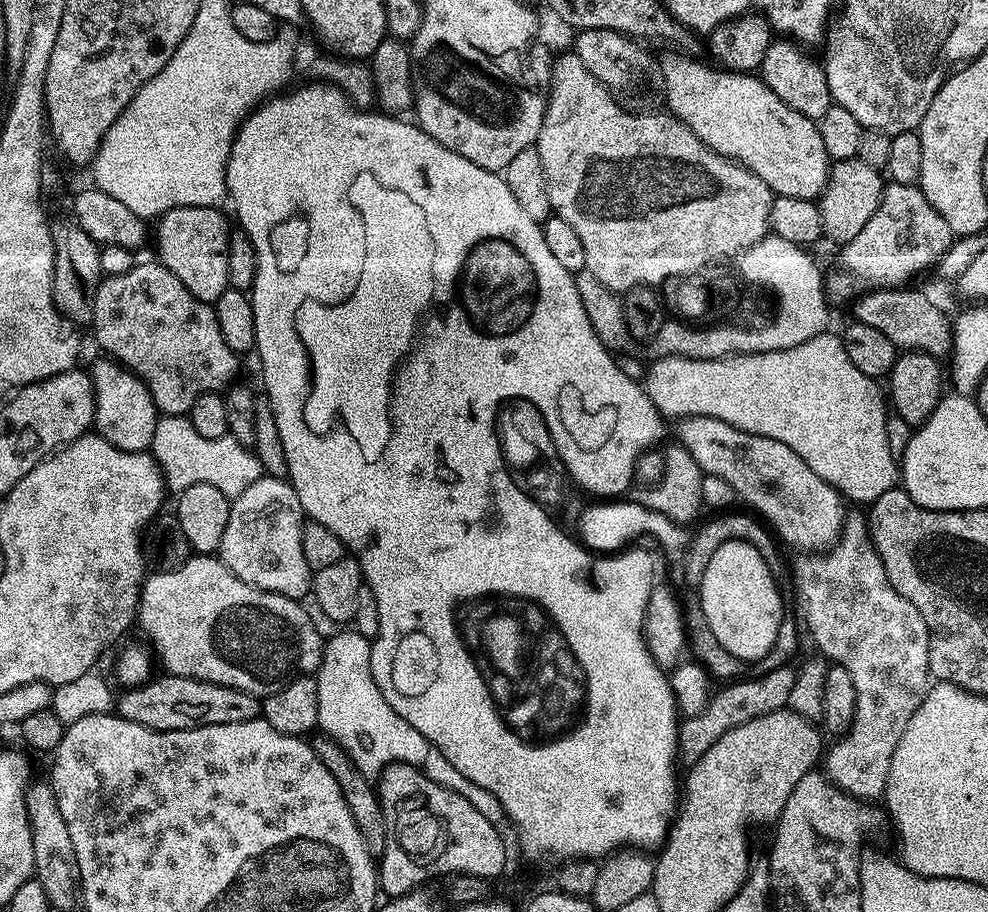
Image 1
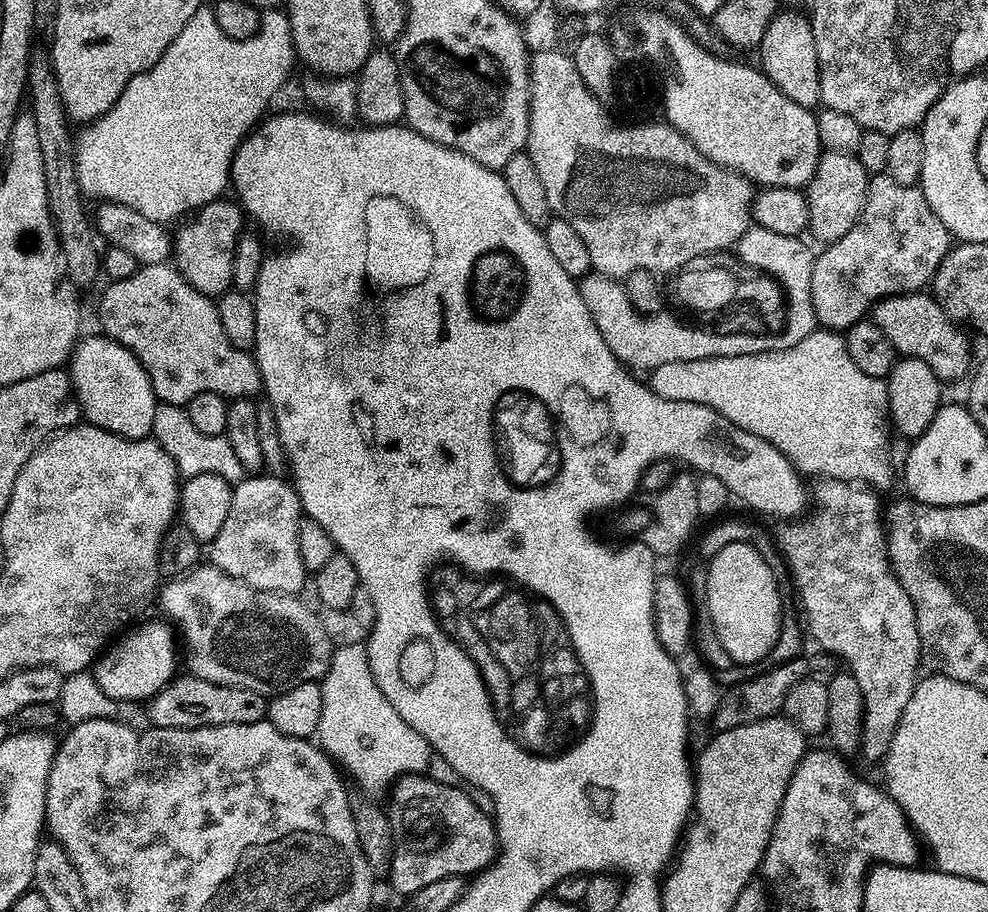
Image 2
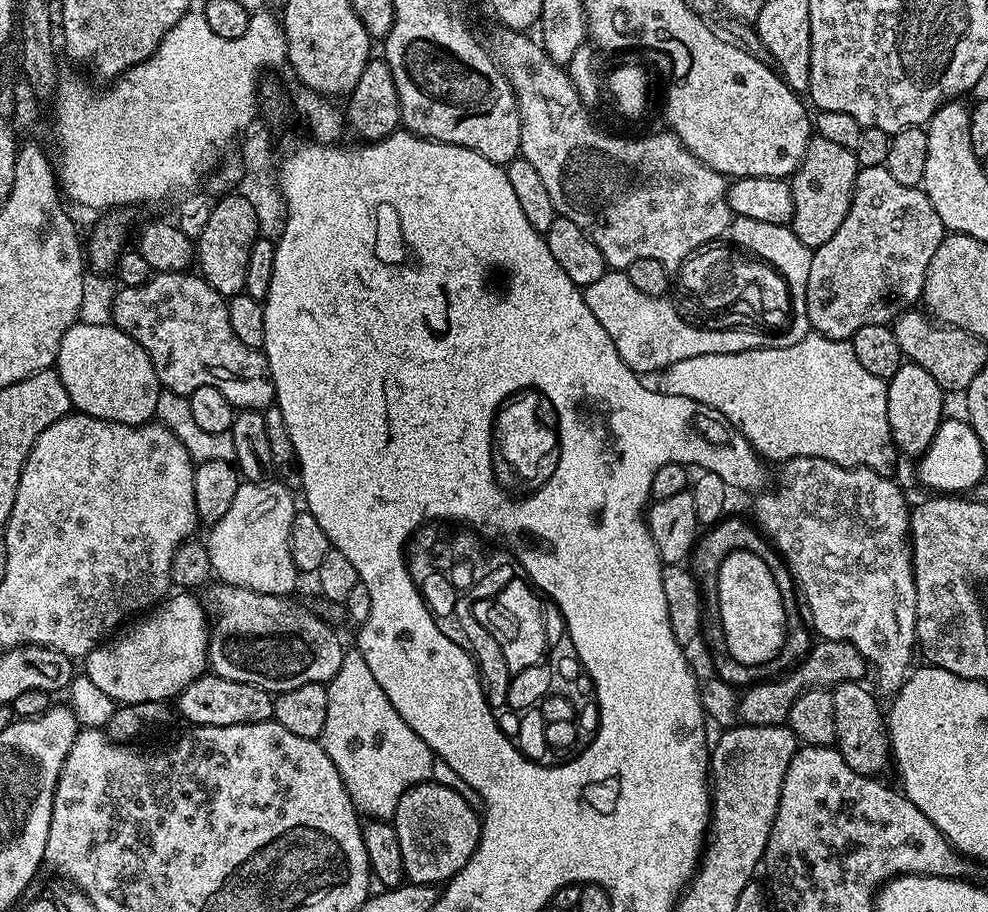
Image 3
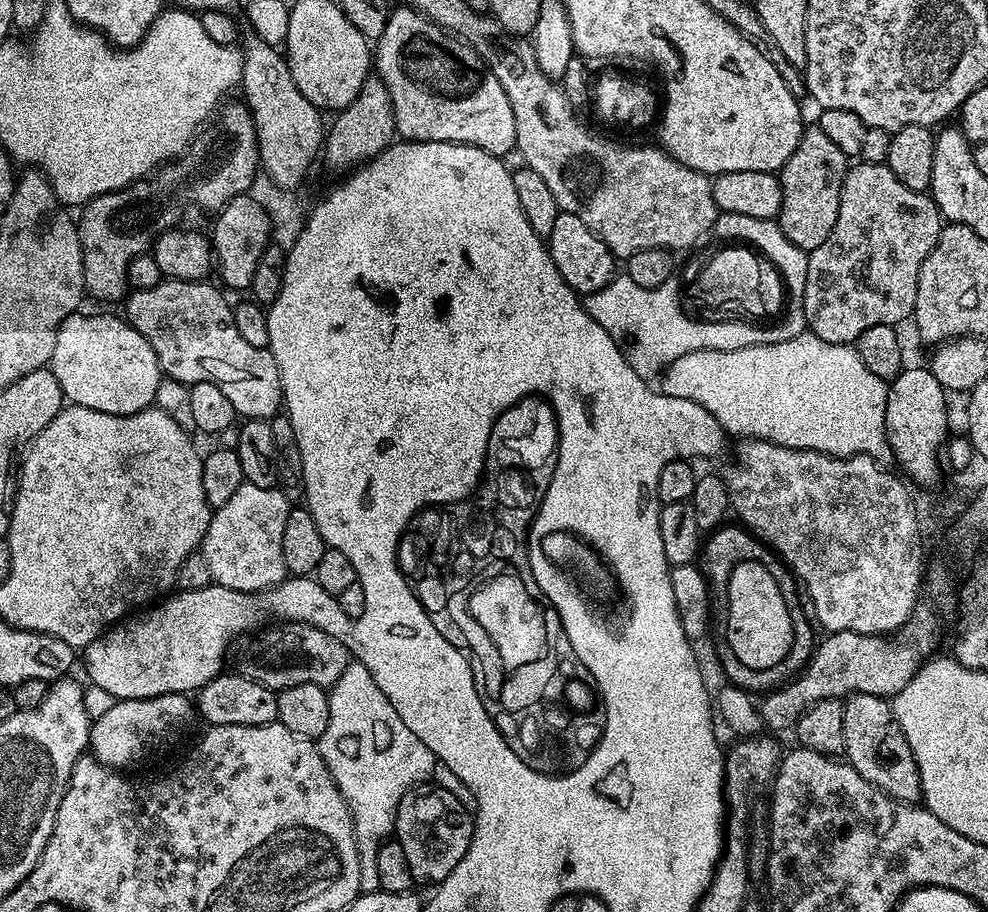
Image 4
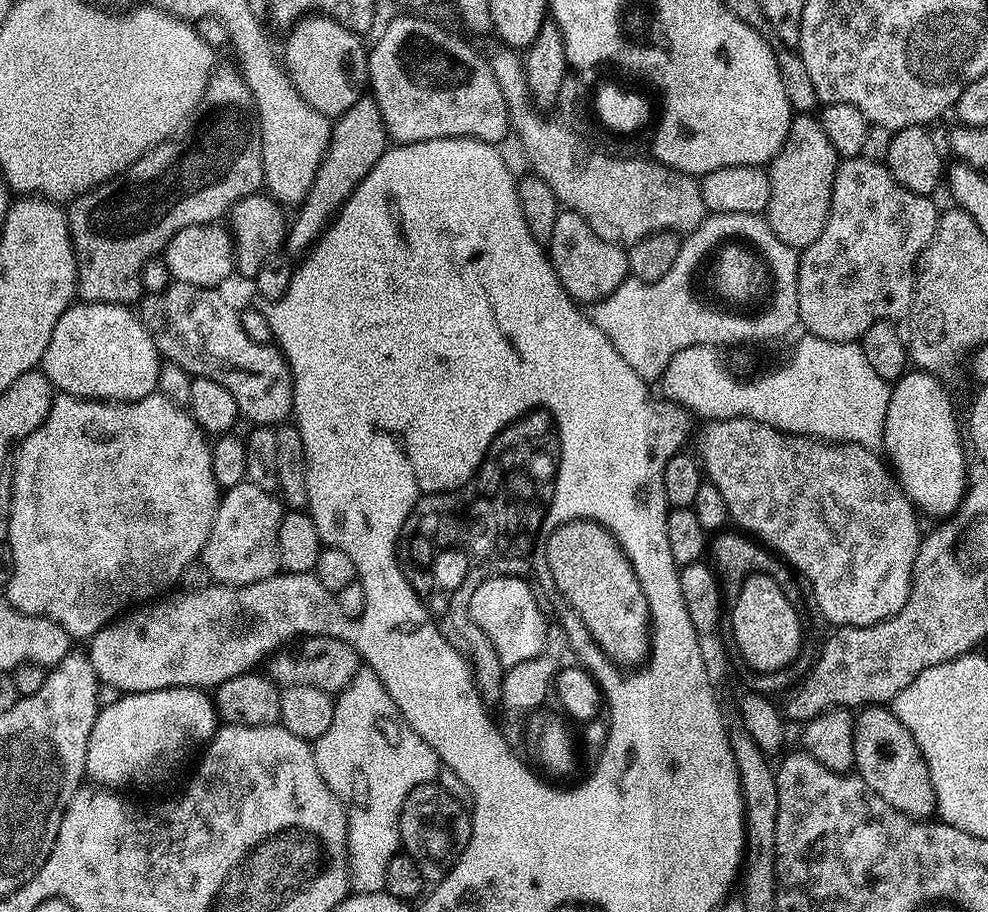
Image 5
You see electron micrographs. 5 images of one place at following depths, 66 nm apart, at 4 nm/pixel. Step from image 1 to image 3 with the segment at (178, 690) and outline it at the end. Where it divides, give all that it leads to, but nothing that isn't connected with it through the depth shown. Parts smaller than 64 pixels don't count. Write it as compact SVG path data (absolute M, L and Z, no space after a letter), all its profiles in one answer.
M203 674L197 680L190 682L186 685L184 689L180 692L174 700L174 705L178 711L180 711L180 716L184 720L189 720L189 725L199 726L205 728L206 726L242 726L243 724L253 724L254 722L266 722L274 717L274 696L269 689L263 688L262 686L250 686L250 682L245 680L231 680L230 678L222 678L219 674Z

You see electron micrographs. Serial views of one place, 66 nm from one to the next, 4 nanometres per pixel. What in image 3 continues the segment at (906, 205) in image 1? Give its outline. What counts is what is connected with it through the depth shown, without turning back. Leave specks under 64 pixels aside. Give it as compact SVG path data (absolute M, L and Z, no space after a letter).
M884 166L860 168L857 171L856 185L852 191L852 205L846 218L842 220L842 226L838 226L838 231L835 232L834 238L830 238L830 242L822 242L822 246L818 246L812 252L810 278L806 282L806 310L808 311L808 323L811 331L817 336L851 341L852 336L858 334L858 330L862 330L862 326L888 324L895 320L901 312L911 309L915 305L912 303L915 300L917 303L924 295L924 283L930 266L930 258L934 258L934 253L938 251L938 246L944 241L945 235L946 229L942 218L938 218L938 210L934 210L934 206L930 202L930 198L924 193L923 187L902 186L902 182L897 182L890 174L890 170Z

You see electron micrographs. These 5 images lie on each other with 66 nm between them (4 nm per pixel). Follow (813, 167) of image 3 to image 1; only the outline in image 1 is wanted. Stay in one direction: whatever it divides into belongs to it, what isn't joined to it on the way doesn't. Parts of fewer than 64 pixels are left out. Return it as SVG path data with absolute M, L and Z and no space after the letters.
M858 158L835 161L828 174L828 184L818 197L824 236L837 240L837 245L840 246L849 244L862 231L862 226L870 222L870 214L874 214L874 210L878 208L885 187L886 180L881 169L866 166L866 162Z

